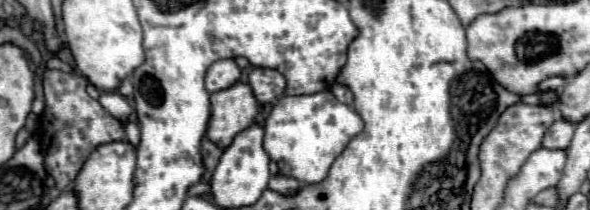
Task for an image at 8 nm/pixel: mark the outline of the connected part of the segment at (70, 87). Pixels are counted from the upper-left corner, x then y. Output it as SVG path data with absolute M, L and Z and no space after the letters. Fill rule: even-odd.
M43 70L45 132L51 134L51 144L45 156L45 170L55 178L59 190L69 190L85 158L101 144L119 142L125 138L123 122L113 118L97 100L87 94L87 78L61 70Z

